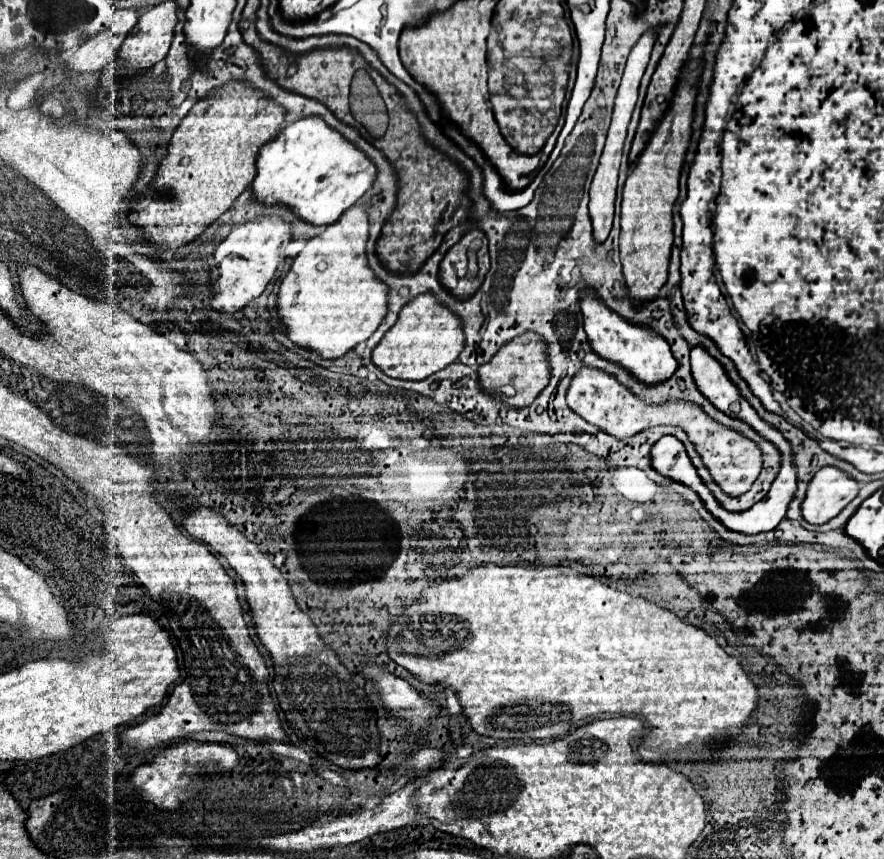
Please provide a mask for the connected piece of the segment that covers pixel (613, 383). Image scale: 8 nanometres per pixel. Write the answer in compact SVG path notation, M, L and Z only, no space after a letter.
M582 367L582 371L572 379L566 401L568 401L568 407L576 415L580 415L584 421L596 425L600 431L604 431L616 439L632 437L648 427L656 427L656 425L676 425L676 427L684 429L688 439L694 443L698 455L702 457L704 467L710 471L712 479L730 497L738 497L738 495L746 493L752 487L752 483L756 481L756 477L760 475L762 453L756 447L756 443L752 443L744 435L724 427L724 425L716 423L694 403L674 401L674 403L666 403L666 405L646 405L640 399L636 399L626 387L618 385L618 381L612 375L608 375L600 369L590 369L590 367Z

